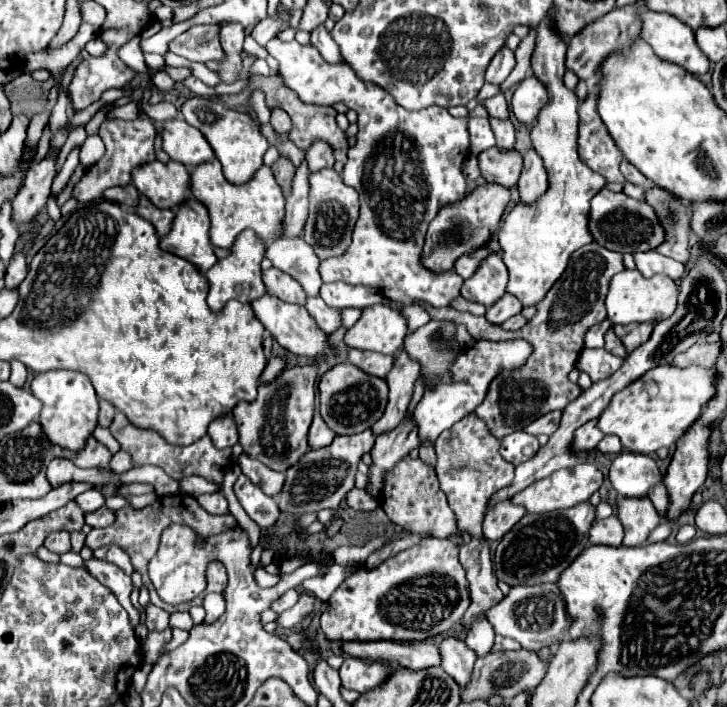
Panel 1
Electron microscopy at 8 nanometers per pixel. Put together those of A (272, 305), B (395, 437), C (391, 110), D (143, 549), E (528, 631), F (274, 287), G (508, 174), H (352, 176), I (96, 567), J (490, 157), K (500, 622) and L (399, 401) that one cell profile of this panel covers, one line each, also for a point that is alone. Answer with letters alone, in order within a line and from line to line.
A
B
C H
D
E K
F
G J
I
L

